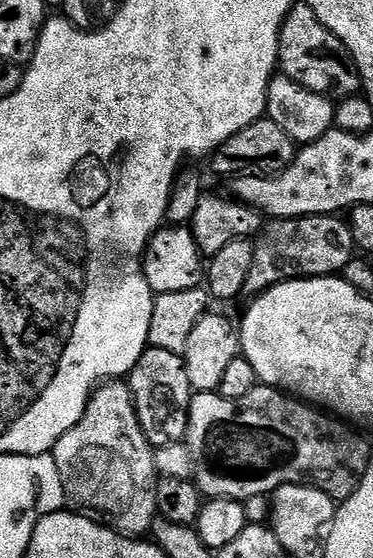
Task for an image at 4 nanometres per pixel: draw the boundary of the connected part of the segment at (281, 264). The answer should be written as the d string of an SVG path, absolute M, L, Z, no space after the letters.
M331 214L329 216L297 216L291 220L274 220L267 223L261 235L254 240L254 249L256 250L256 254L252 257L252 271L248 274L245 291L245 295L250 298L258 296L261 292L267 292L267 290L276 287L278 284L283 284L285 280L311 280L314 276L338 276L344 270L344 266L348 266L348 262L355 259L356 256L352 230L349 223L338 214Z

